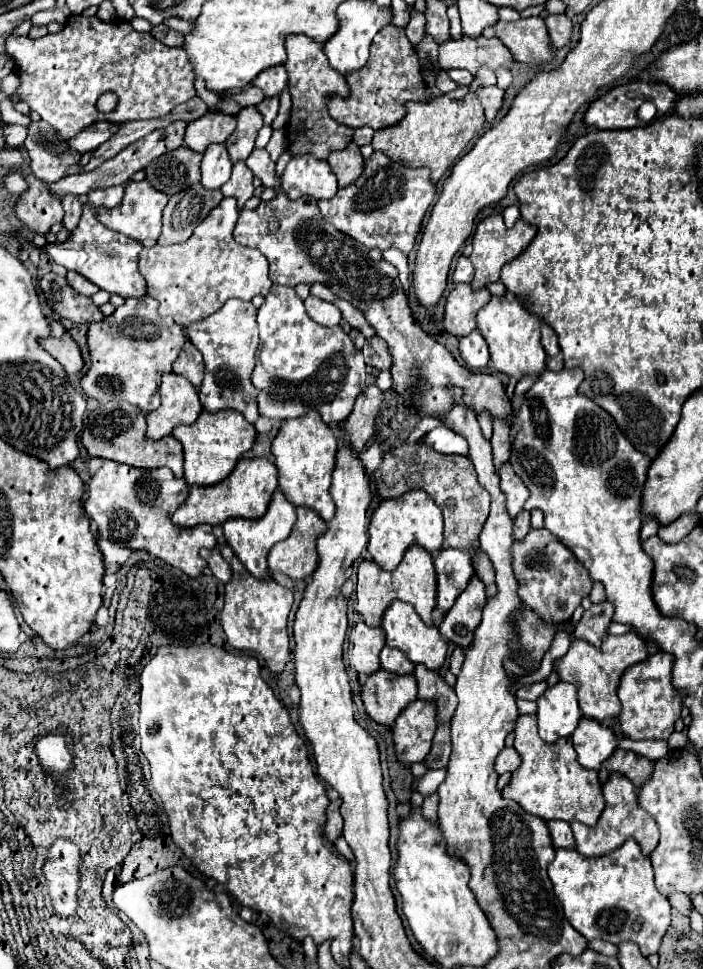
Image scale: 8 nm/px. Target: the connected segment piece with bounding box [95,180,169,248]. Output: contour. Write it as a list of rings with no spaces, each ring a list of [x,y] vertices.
[[[131,180],[127,190],[125,190],[125,196],[123,196],[123,200],[117,208],[113,208],[113,210],[95,208],[95,214],[97,214],[99,222],[103,222],[113,232],[125,234],[127,238],[133,238],[133,240],[141,242],[145,248],[151,248],[151,246],[157,244],[159,230],[161,230],[161,212],[167,206],[167,202],[169,202],[169,196],[155,190],[147,180],[141,180],[141,182]]]

